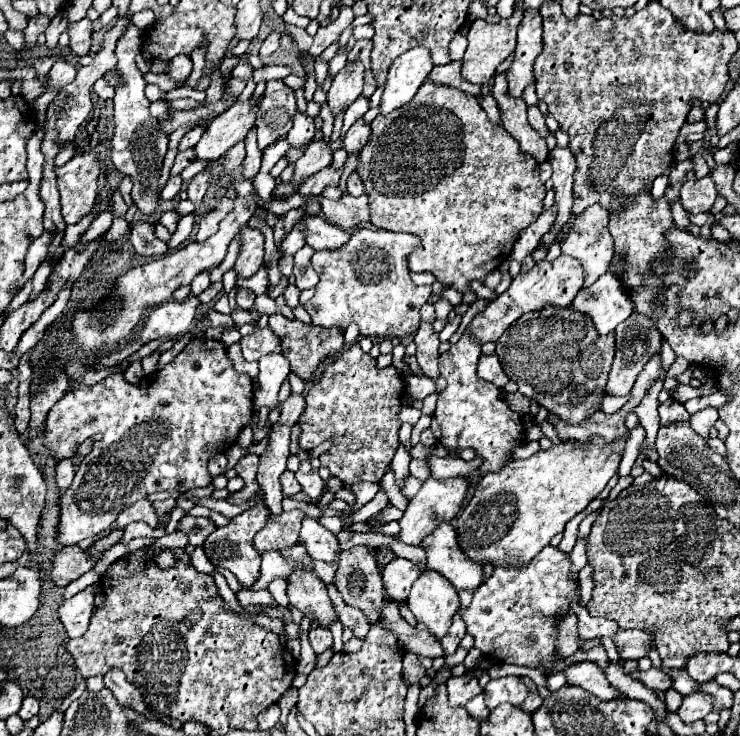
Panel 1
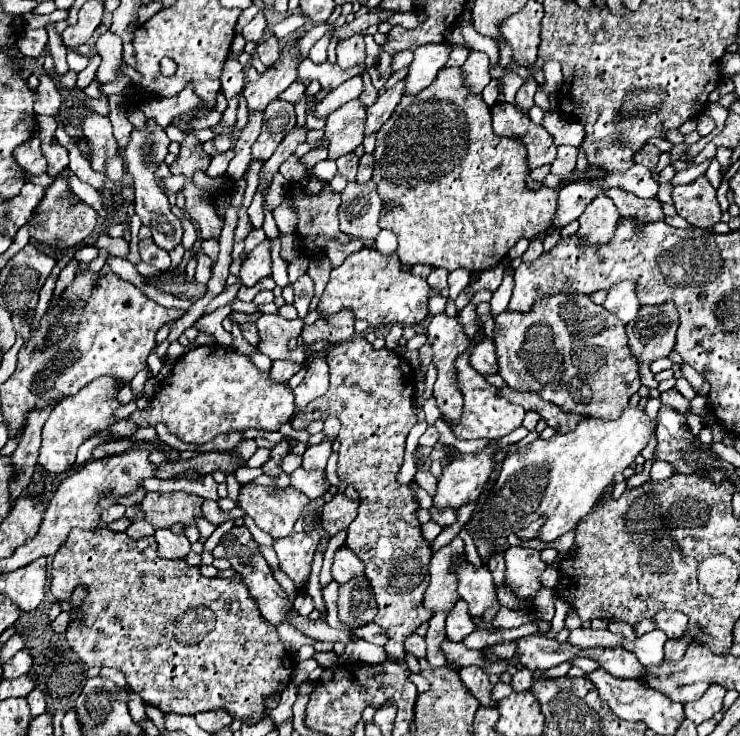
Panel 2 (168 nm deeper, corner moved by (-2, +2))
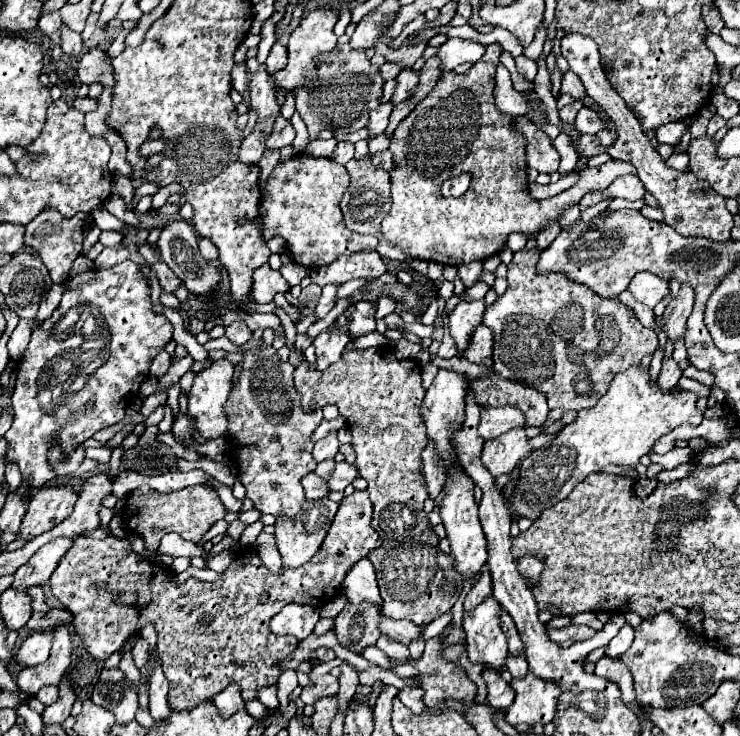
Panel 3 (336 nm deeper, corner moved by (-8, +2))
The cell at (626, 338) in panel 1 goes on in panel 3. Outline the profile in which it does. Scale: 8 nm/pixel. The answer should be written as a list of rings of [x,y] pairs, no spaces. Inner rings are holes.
[[[682,284],[678,296],[670,300],[664,316],[660,320],[656,320],[656,324],[668,334],[668,338],[672,342],[676,342],[678,338],[684,336],[686,320],[692,312],[692,306],[694,306],[694,290],[692,290],[692,286]]]

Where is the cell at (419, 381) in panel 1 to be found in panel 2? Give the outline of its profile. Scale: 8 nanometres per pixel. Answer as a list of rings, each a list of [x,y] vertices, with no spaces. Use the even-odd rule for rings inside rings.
[[[430,396],[426,402],[424,402],[424,412],[426,412],[426,422],[428,424],[434,424],[436,422],[436,418],[440,416],[440,412],[438,412],[438,406],[436,406],[436,402],[434,402],[434,398]]]

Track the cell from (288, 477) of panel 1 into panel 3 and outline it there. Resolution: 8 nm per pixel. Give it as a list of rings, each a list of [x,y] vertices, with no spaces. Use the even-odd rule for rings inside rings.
[[[338,462],[330,480],[328,480],[328,486],[330,490],[344,490],[346,486],[350,486],[354,482],[354,478],[358,476],[358,468],[354,464],[348,464],[348,462]]]

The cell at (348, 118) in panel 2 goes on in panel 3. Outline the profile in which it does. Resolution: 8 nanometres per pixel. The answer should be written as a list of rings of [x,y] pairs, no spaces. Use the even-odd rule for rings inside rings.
[[[384,102],[380,108],[376,108],[372,114],[370,114],[370,124],[368,124],[368,130],[370,130],[370,138],[382,134],[388,126],[388,118],[390,118],[390,112],[392,112],[392,104],[390,102]]]

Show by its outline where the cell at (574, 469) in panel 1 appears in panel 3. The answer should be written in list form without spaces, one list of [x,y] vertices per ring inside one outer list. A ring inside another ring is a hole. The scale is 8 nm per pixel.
[[[642,364],[614,376],[608,392],[596,406],[580,410],[576,422],[562,428],[562,432],[544,448],[532,450],[520,464],[520,480],[510,498],[510,510],[518,516],[536,520],[536,516],[560,500],[564,500],[578,482],[590,472],[600,472],[606,466],[634,466],[652,444],[676,426],[688,422],[698,426],[704,416],[696,408],[698,396],[680,386],[664,392],[658,382],[650,382],[650,368]]]

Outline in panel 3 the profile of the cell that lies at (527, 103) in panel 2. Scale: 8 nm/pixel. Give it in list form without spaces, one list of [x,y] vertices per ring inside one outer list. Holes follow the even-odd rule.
[[[524,54],[516,58],[516,68],[518,68],[518,72],[520,72],[524,78],[530,78],[530,80],[532,80],[532,78],[536,76],[536,62],[530,60],[530,58],[526,58]]]

